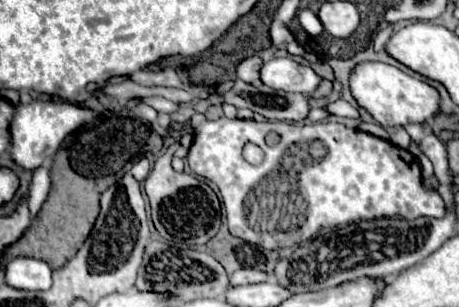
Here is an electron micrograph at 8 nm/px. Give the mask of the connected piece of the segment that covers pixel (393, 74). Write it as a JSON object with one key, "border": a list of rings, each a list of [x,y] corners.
{"border":[[[361,63],[351,73],[351,93],[357,103],[367,109],[373,119],[383,127],[399,127],[407,123],[429,123],[435,115],[441,113],[441,97],[435,87],[429,83],[409,77],[397,67],[385,63]]]}

